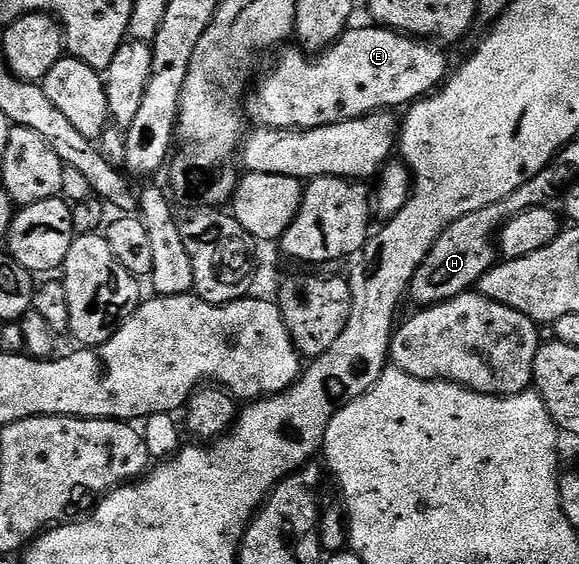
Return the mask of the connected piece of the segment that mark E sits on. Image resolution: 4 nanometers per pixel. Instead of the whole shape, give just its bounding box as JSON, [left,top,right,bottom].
[249,28,448,129]

